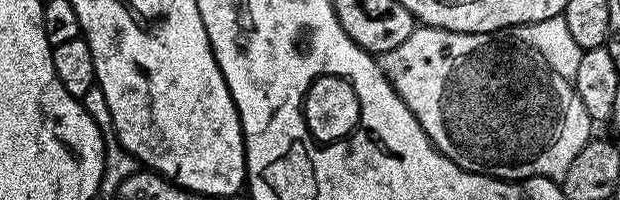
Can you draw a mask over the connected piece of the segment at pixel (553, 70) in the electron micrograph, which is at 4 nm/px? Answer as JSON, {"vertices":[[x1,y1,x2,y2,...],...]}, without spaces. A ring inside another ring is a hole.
{"vertices":[[565,16,527,25,513,25,491,33,461,33,416,27,400,47,381,54,378,65,388,83,404,99,408,111,416,115,428,139,456,167,473,173,498,177,502,181,527,181,529,177,549,177,561,182,572,159,592,139,592,122,576,91,576,69,582,48,572,39]]}

